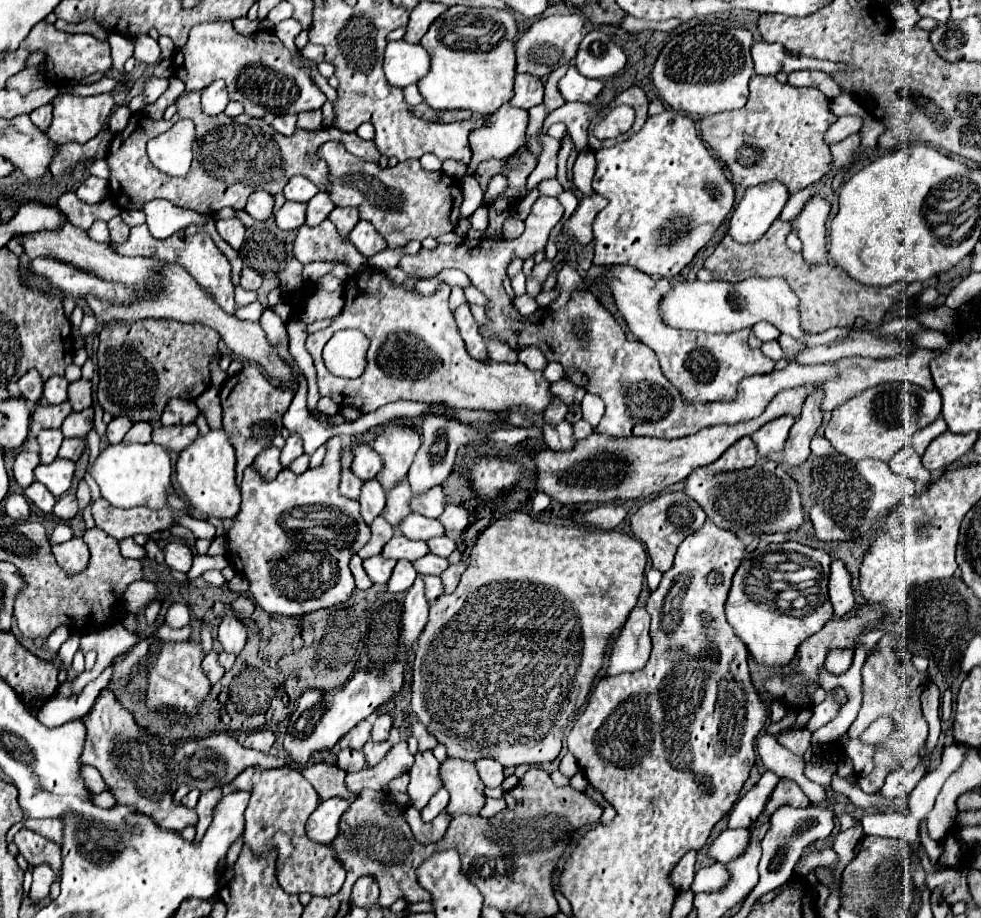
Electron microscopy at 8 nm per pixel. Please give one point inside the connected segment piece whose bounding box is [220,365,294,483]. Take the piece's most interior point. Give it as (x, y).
(253, 407)

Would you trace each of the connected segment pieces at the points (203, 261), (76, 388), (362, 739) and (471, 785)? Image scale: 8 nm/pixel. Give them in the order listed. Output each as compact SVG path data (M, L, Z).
M138 225L130 229L128 241L124 245L116 245L114 251L126 257L140 255L140 257L156 257L156 259L170 261L170 263L180 263L192 275L192 279L196 279L196 283L204 287L204 291L212 291L212 299L216 299L216 303L220 303L224 311L236 311L234 285L230 281L230 263L204 231L194 233L194 235L186 235L184 231L178 231L176 235L170 235L168 239L152 239L148 227Z
M78 379L78 381L70 383L68 401L74 407L74 411L82 411L86 407L92 407L92 383L86 379Z
M362 721L362 723L356 725L352 731L348 731L346 739L348 739L350 747L352 747L352 749L362 749L362 745L370 739L370 729L372 729L370 721Z
M446 759L440 763L442 785L450 793L448 813L478 815L484 805L484 783L478 777L476 765L462 759Z

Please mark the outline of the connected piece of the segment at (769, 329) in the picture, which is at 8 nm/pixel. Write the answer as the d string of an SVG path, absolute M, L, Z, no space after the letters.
M761 321L752 327L754 335L762 342L770 340L778 340L780 335L779 331L770 323Z

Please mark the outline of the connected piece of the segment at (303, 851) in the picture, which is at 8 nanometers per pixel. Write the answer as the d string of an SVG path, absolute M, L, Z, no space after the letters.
M282 767L262 771L254 789L250 803L246 807L246 829L244 843L252 847L258 855L268 851L272 845L278 847L278 865L276 875L278 883L286 893L310 893L320 897L330 897L340 891L346 871L334 859L334 853L328 845L314 843L306 837L304 825L312 811L318 807L320 799L314 787L300 775L298 769Z

